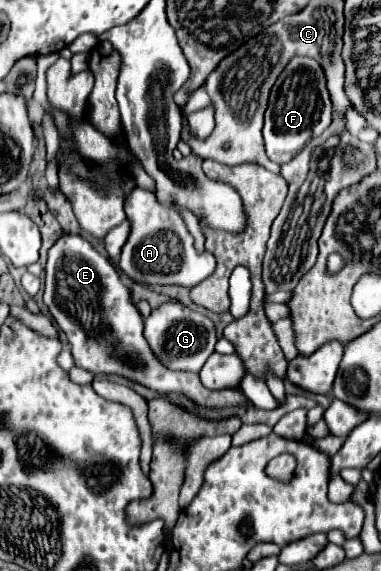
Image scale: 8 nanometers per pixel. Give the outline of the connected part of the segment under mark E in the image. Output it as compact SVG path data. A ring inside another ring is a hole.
M63 235L49 249L49 259L45 267L45 305L55 317L59 329L67 335L75 365L91 371L93 375L121 375L135 381L159 395L185 395L193 405L205 409L229 409L251 405L251 401L239 389L207 389L199 373L165 369L153 357L149 343L143 335L143 317L133 303L129 285L123 283L111 261L101 255L87 239L79 235ZM107 323L107 329L101 327Z

